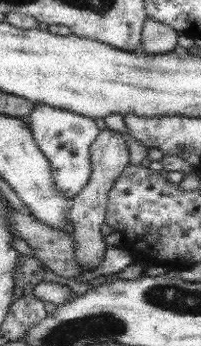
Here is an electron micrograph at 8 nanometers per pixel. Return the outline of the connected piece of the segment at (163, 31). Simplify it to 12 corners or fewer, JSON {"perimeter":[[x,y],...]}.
{"perimeter":[[160,21],[145,22],[139,50],[174,52],[179,35]]}

